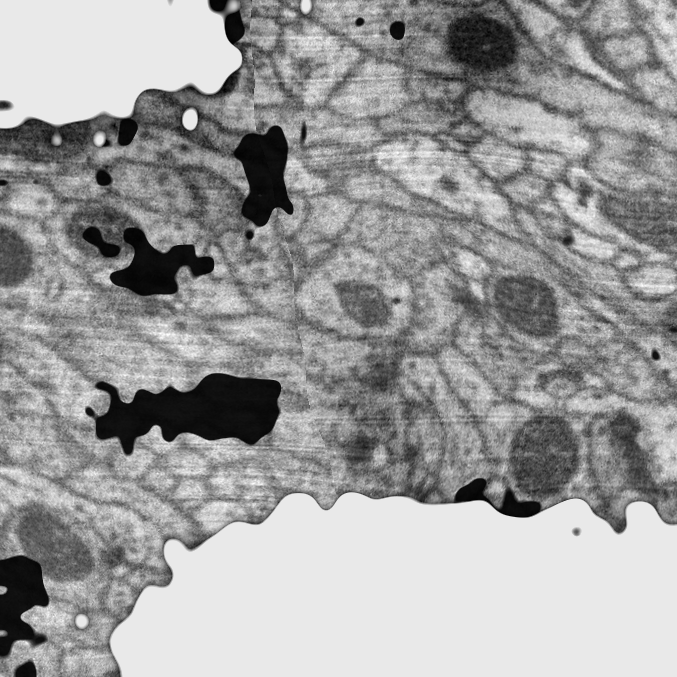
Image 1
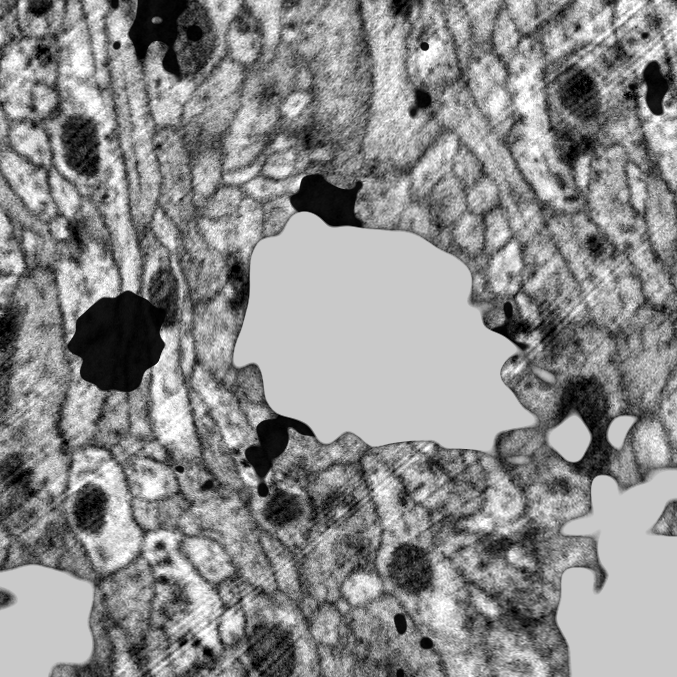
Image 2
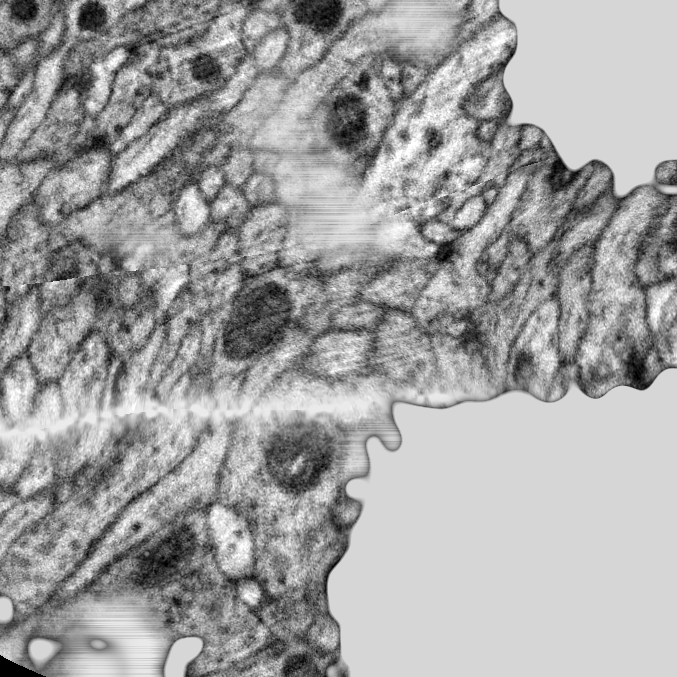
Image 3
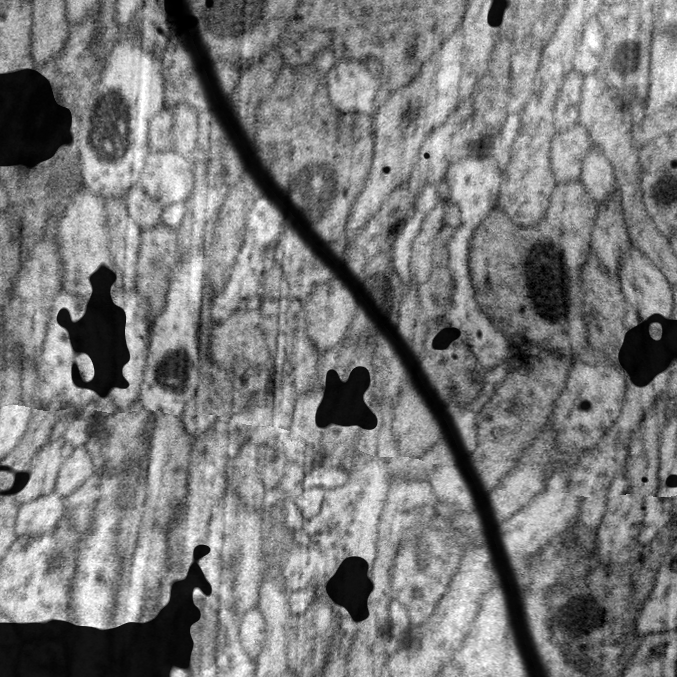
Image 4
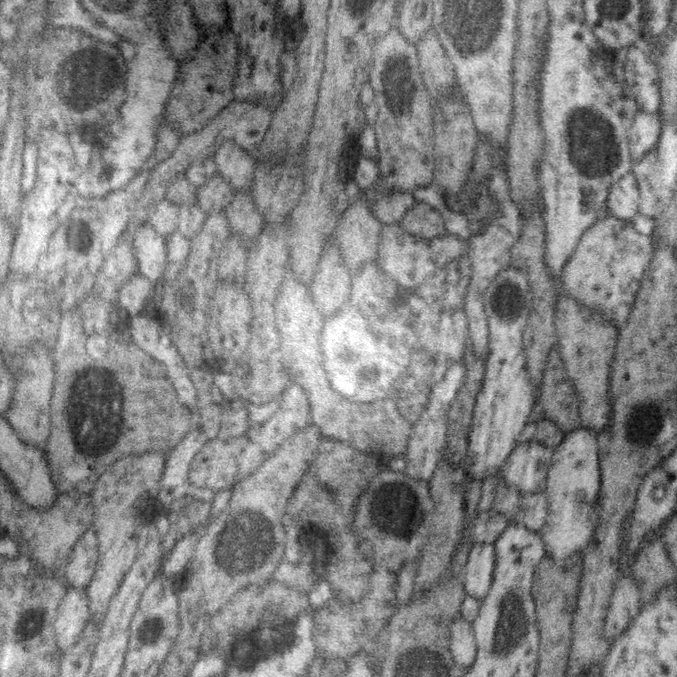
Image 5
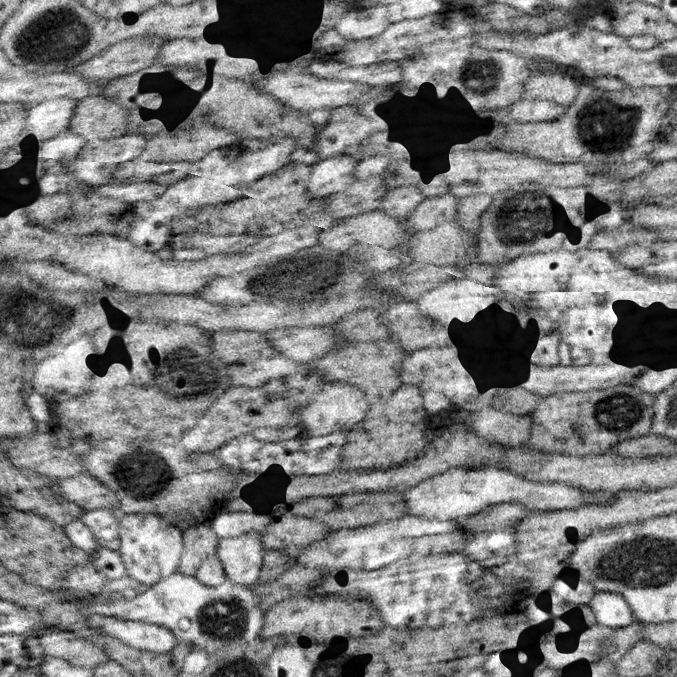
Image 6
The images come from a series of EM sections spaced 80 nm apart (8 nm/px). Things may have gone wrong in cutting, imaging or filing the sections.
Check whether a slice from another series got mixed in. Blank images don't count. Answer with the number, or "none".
none

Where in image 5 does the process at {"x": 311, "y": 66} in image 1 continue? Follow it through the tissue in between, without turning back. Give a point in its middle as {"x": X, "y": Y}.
{"x": 605, "y": 271}

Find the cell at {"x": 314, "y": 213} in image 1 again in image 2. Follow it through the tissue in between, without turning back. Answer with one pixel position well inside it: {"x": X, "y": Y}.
{"x": 213, "y": 331}

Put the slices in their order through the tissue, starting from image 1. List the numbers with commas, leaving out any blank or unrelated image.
1, 5, 2, 4, 3, 6

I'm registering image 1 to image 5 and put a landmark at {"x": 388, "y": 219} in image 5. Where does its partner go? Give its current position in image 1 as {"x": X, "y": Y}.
{"x": 223, "y": 273}

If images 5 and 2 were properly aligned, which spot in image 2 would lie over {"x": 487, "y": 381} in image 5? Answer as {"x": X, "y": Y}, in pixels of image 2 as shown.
{"x": 182, "y": 391}

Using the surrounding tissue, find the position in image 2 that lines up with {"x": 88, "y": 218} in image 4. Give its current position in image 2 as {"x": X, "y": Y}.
{"x": 77, "y": 434}

